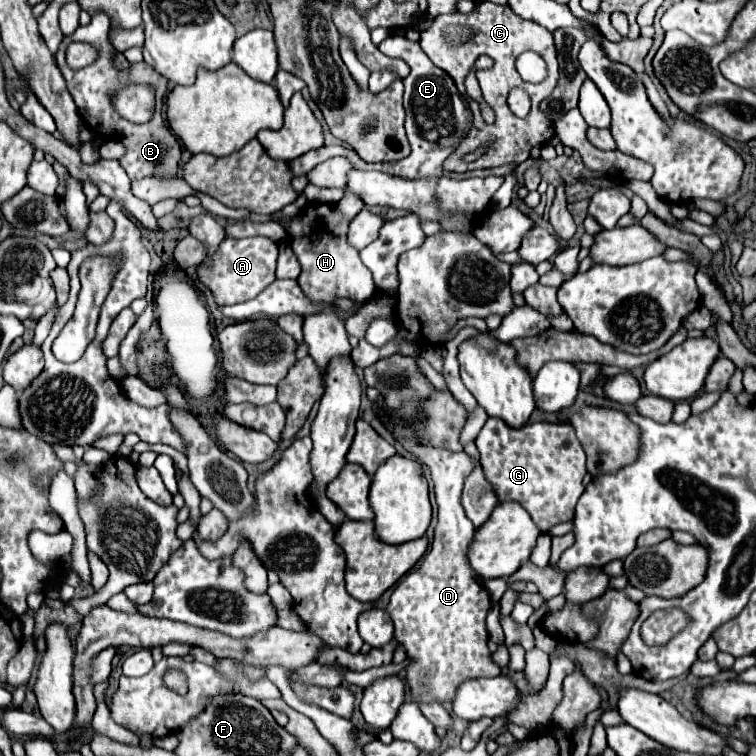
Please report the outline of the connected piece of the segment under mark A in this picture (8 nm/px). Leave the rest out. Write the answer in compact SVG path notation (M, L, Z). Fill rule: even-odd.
M254 236L254 238L226 238L222 246L214 252L214 258L210 262L202 262L196 268L198 282L210 288L214 294L216 304L238 304L252 300L258 296L270 282L276 280L276 258L278 258L278 246L270 238Z

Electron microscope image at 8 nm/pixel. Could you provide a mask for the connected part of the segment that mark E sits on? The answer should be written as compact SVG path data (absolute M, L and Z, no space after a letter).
M402 34L388 36L380 46L380 52L390 56L390 58L402 58L406 64L412 68L410 74L404 78L404 110L406 110L406 134L410 140L410 156L396 160L396 162L382 162L382 164L368 164L364 162L350 146L322 146L318 150L306 152L304 156L296 158L290 162L292 172L298 174L308 174L316 164L324 162L330 156L346 156L354 168L358 170L380 170L388 174L396 174L402 178L424 178L424 176L442 176L448 174L442 164L444 160L452 154L452 126L472 126L472 114L468 108L466 98L456 90L454 80L440 70L438 66L432 64L432 60L424 54L418 42L408 40Z

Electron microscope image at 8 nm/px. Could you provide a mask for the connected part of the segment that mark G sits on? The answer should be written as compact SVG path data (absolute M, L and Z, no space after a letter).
M488 418L488 422L484 424L484 428L480 430L476 438L476 446L480 450L482 470L486 474L486 480L492 484L492 490L498 496L498 502L522 504L522 508L530 512L534 524L540 528L542 534L546 534L552 526L574 518L576 502L584 492L582 478L586 476L586 454L570 424L536 422L536 424L528 424L516 430L516 428L510 428L500 418Z

